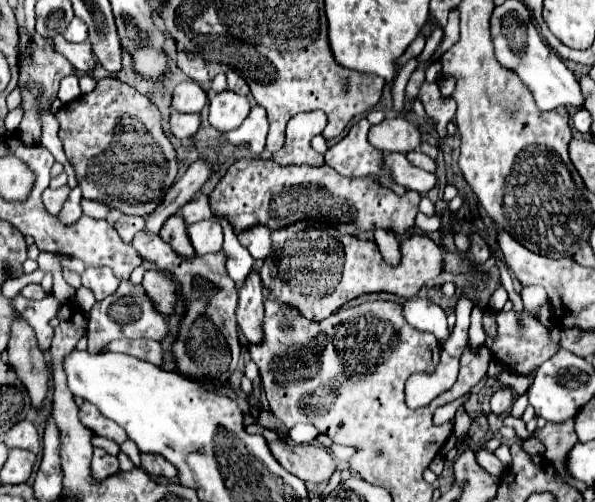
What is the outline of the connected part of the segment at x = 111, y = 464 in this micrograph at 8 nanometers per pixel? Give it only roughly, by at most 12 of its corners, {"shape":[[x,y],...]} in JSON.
{"shape":[[95,449],[91,479],[101,483],[119,471],[117,457]]}

